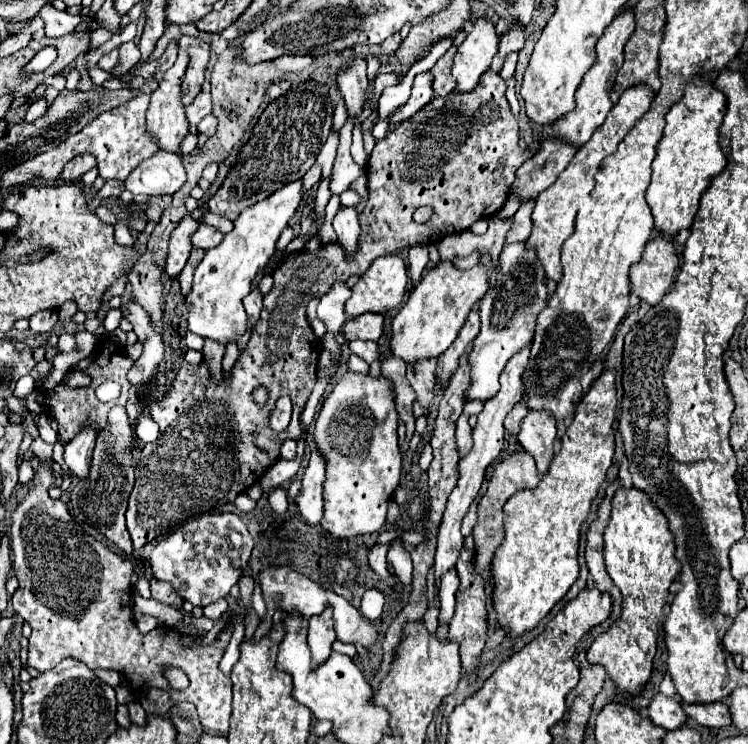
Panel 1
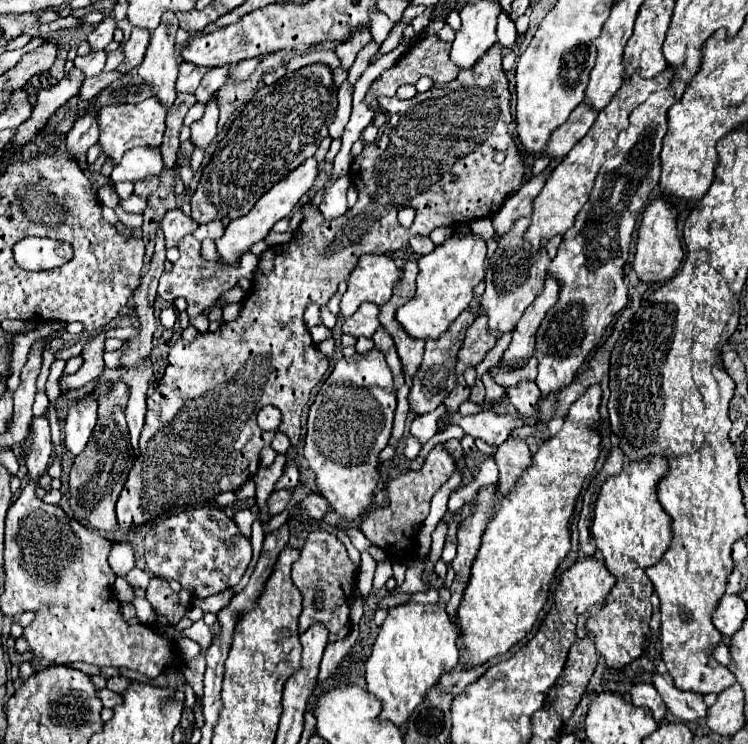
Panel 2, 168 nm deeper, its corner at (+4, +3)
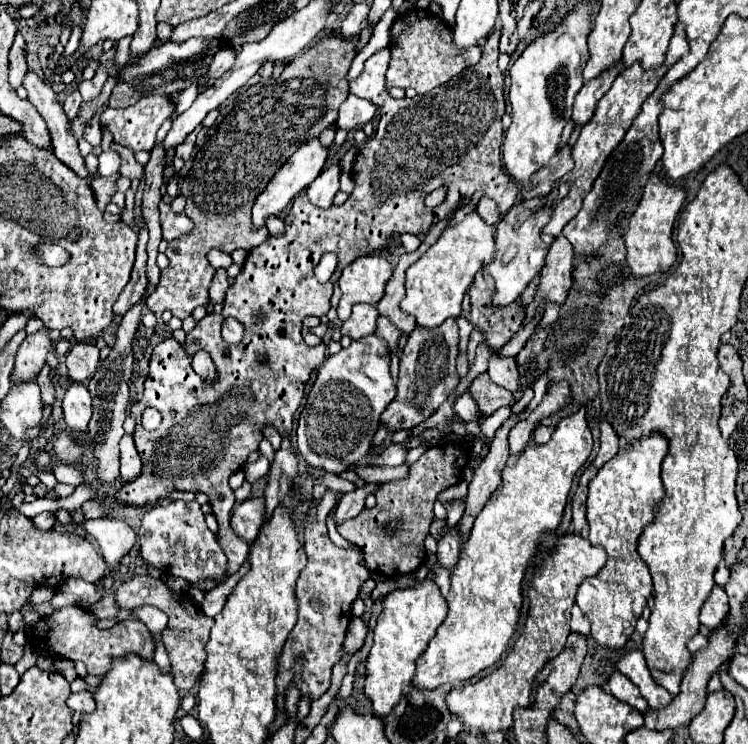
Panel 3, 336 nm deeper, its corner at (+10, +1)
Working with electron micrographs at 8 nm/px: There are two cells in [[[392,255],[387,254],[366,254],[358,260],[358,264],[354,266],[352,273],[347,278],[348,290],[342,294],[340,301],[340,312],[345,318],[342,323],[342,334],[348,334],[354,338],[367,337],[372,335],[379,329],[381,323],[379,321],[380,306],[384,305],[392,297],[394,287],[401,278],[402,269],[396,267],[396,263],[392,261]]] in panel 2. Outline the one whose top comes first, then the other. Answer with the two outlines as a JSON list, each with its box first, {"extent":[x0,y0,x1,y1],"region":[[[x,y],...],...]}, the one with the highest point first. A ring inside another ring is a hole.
[{"extent":[340,254,402,318],"region":[[[366,254],[358,260],[347,278],[348,290],[342,294],[340,312],[344,318],[356,313],[362,303],[384,305],[392,297],[401,278],[402,269],[396,267],[392,255]]]},{"extent":[342,303,381,338],"region":[[[362,303],[356,313],[345,318],[342,323],[342,334],[348,334],[354,338],[367,337],[372,335],[379,329],[381,323],[379,321],[380,306],[374,303]]]}]

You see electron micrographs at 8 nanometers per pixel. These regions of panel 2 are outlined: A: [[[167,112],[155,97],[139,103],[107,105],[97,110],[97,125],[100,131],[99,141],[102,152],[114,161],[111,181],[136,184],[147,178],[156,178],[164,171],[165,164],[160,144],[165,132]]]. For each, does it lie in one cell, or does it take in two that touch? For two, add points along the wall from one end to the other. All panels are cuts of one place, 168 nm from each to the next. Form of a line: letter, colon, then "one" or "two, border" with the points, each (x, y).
A: two, border (158, 148), (147, 145), (134, 146), (121, 157), (118, 164), (114, 165)

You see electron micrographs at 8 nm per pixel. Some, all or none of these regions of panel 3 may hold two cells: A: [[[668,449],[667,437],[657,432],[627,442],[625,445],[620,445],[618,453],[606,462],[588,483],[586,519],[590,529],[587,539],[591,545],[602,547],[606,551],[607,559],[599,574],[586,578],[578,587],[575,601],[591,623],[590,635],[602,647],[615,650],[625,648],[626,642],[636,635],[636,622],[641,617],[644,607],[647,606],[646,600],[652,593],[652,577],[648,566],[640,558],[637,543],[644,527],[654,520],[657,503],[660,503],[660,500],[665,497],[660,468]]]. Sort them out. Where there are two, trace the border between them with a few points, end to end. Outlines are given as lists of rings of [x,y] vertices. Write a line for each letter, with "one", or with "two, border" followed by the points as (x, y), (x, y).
A: one

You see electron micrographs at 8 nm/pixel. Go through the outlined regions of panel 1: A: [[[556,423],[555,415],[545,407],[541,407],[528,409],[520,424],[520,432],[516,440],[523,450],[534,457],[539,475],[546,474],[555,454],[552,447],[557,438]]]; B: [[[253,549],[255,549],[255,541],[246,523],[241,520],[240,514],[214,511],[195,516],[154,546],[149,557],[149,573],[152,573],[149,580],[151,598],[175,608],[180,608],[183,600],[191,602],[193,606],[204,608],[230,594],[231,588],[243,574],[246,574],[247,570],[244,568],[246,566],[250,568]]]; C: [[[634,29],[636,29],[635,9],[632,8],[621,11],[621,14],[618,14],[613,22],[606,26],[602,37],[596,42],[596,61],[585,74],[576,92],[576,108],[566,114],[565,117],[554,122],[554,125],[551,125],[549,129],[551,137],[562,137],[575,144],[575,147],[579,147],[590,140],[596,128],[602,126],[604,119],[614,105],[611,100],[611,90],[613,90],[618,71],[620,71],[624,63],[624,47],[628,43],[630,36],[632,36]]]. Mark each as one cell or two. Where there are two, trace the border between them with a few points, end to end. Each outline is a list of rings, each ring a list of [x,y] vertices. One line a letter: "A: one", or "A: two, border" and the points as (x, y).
A: one
B: two, border (151, 578), (167, 581), (183, 599)
C: one

